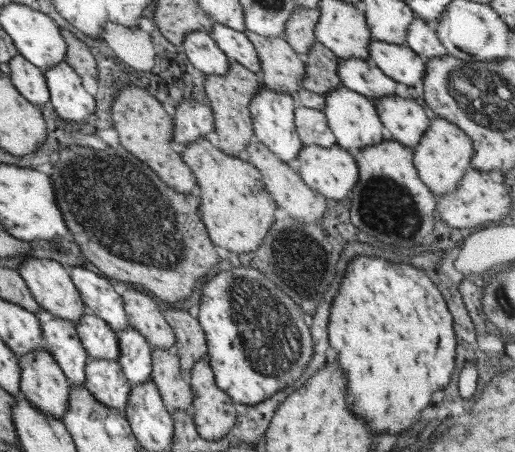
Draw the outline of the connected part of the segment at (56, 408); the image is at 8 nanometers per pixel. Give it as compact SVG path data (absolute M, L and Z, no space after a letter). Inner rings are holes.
M33 350L16 358L21 369L20 396L31 402L35 410L63 420L69 400L69 382L49 352Z

